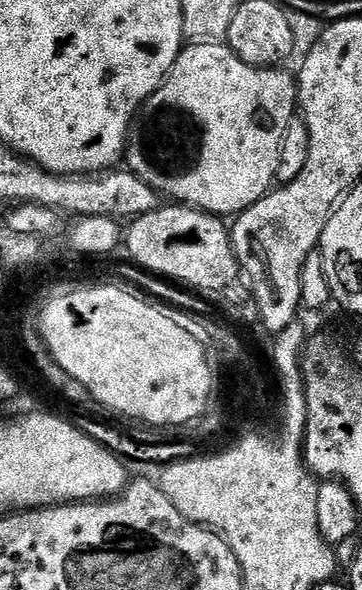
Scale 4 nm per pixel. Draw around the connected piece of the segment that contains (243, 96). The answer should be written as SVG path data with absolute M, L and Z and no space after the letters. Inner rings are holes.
M225 43L220 44L190 44L183 47L176 62L172 66L170 75L160 85L145 104L142 105L135 121L130 126L124 164L129 171L135 172L148 186L157 190L159 197L167 201L177 202L183 206L198 208L202 212L210 212L219 218L234 218L238 213L250 208L257 200L262 199L275 187L278 179L278 163L280 162L280 146L288 126L296 119L298 108L298 82L293 71L285 72L285 67L271 66L268 68L255 68L253 64L245 64Z

